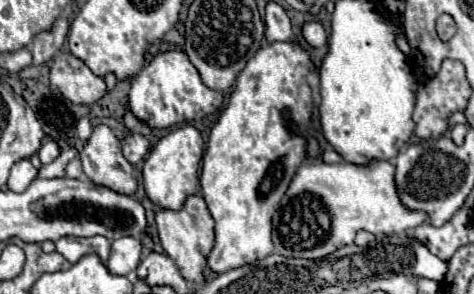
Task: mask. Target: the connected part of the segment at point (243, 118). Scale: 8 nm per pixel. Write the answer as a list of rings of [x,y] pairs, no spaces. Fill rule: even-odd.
[[[292,41],[270,43],[258,49],[256,55],[244,67],[244,71],[238,75],[228,107],[224,109],[218,123],[210,131],[200,171],[200,191],[214,219],[214,247],[206,257],[206,267],[214,273],[226,273],[230,269],[254,263],[274,253],[274,245],[270,239],[272,213],[276,211],[300,163],[306,159],[306,141],[304,137],[288,129],[288,121],[282,117],[282,111],[288,107],[290,119],[294,119],[296,127],[300,131],[312,131],[310,113],[314,103],[312,91],[306,83],[306,75],[310,69],[312,69],[310,55],[298,43]]]

